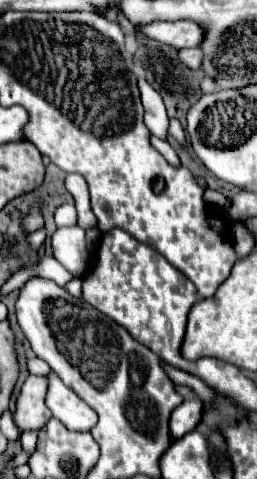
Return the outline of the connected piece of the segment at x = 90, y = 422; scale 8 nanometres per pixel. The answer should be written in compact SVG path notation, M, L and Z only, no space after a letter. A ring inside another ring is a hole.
M48 374L48 382L50 388L46 404L52 410L54 418L58 418L68 430L88 432L96 426L98 414L86 402L82 402L82 398L74 390L64 386L62 380L56 378L56 374Z

